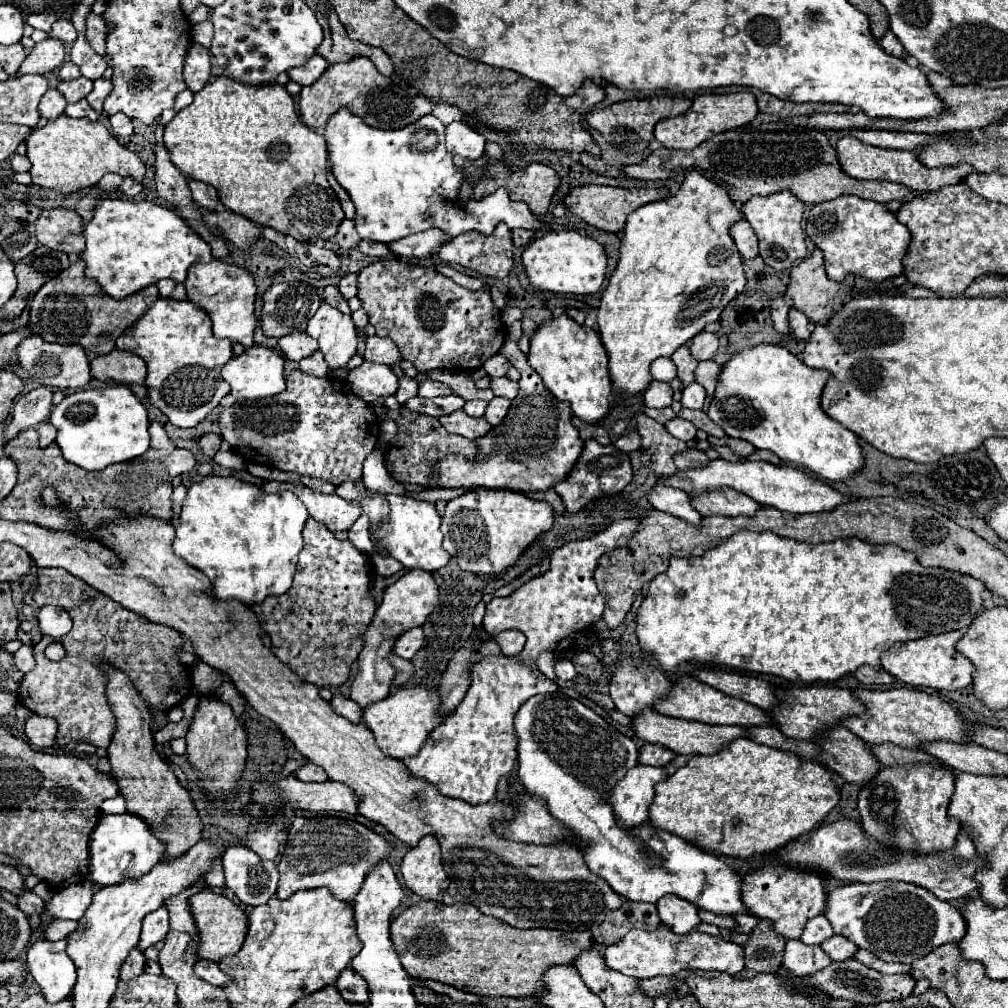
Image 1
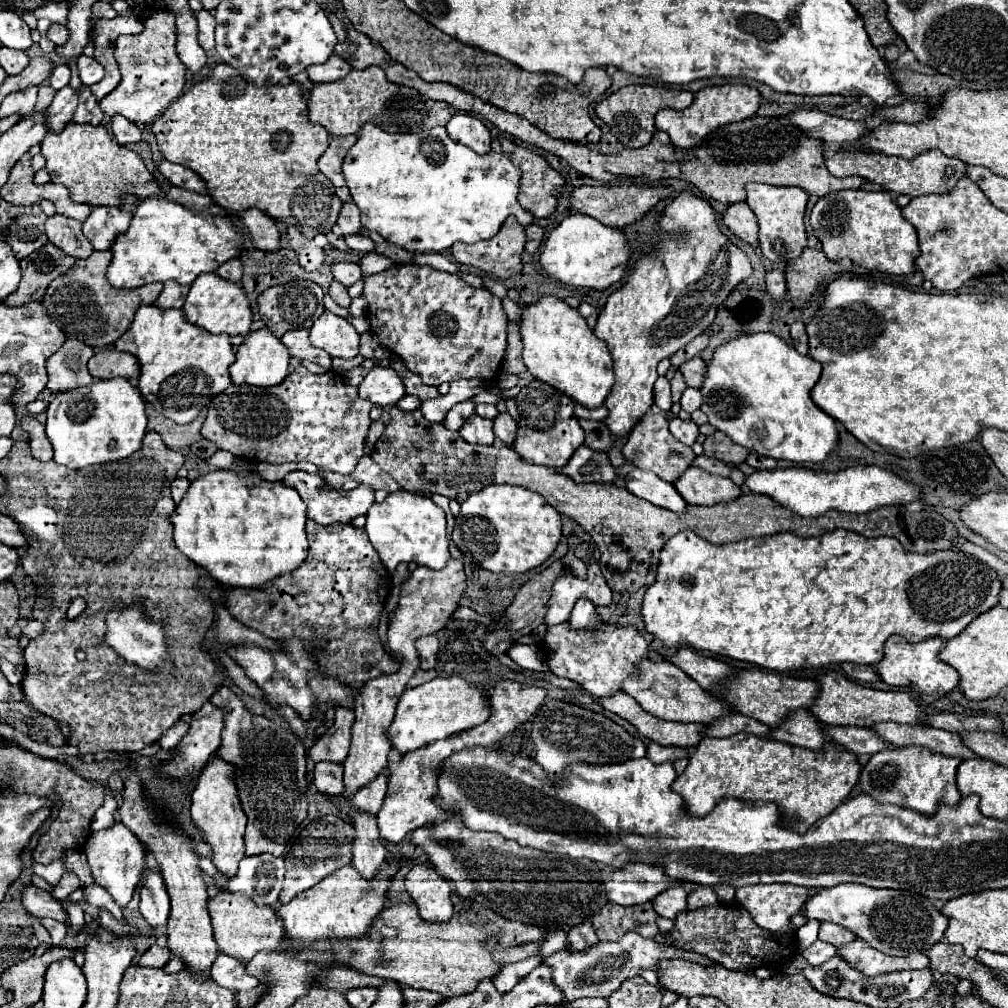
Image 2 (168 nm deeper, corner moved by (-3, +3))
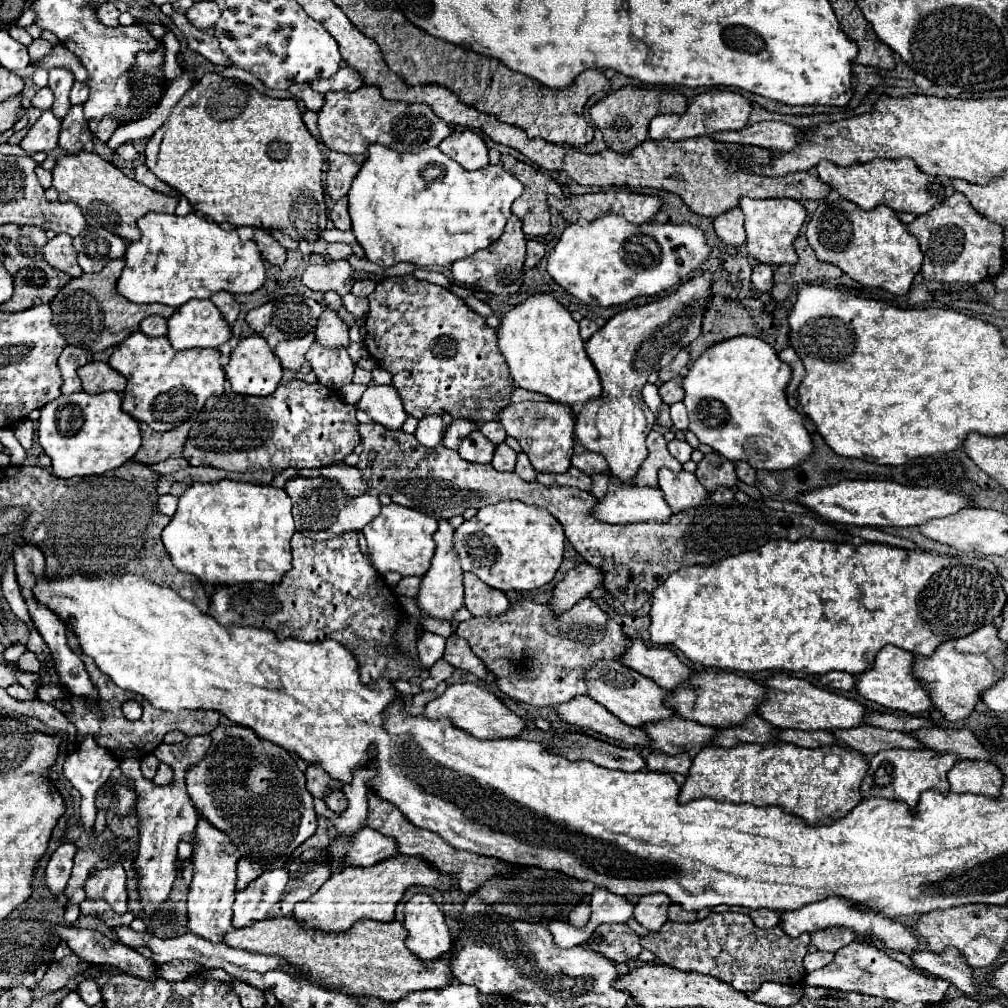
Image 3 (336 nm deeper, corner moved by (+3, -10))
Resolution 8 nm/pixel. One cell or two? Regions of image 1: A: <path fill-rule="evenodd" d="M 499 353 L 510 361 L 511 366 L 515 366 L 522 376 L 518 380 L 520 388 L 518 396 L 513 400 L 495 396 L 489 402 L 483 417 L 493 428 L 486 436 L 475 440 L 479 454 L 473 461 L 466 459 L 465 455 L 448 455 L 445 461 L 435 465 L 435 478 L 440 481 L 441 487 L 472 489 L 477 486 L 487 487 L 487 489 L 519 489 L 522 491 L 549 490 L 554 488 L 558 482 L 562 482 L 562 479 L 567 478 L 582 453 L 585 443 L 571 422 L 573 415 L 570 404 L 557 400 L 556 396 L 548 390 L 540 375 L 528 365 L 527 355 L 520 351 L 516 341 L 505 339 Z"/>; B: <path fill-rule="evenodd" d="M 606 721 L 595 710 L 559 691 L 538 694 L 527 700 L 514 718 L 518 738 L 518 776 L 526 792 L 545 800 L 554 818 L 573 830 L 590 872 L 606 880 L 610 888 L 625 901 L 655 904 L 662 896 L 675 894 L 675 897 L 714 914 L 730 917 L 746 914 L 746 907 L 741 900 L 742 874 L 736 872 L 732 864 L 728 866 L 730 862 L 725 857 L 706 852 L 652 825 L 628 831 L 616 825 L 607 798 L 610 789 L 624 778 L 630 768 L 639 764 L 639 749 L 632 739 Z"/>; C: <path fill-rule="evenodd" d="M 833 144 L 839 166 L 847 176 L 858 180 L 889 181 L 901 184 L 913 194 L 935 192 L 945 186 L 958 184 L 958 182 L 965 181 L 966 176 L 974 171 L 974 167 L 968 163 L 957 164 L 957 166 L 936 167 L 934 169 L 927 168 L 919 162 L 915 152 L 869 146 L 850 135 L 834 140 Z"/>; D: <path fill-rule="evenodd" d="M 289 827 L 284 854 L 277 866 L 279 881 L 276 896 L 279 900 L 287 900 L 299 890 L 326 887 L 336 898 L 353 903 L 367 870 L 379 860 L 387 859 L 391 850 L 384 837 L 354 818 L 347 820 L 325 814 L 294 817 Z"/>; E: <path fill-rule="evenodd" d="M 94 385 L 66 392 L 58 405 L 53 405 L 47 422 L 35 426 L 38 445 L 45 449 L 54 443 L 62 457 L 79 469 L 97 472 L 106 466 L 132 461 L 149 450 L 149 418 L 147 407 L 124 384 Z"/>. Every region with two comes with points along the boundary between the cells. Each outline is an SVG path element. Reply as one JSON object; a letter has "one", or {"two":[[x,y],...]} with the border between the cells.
{"A":{"two":[[511,400],[502,421],[493,427]]},"B":"one","C":"one","D":"one","E":{"two":[[47,420],[55,429],[54,442]]}}

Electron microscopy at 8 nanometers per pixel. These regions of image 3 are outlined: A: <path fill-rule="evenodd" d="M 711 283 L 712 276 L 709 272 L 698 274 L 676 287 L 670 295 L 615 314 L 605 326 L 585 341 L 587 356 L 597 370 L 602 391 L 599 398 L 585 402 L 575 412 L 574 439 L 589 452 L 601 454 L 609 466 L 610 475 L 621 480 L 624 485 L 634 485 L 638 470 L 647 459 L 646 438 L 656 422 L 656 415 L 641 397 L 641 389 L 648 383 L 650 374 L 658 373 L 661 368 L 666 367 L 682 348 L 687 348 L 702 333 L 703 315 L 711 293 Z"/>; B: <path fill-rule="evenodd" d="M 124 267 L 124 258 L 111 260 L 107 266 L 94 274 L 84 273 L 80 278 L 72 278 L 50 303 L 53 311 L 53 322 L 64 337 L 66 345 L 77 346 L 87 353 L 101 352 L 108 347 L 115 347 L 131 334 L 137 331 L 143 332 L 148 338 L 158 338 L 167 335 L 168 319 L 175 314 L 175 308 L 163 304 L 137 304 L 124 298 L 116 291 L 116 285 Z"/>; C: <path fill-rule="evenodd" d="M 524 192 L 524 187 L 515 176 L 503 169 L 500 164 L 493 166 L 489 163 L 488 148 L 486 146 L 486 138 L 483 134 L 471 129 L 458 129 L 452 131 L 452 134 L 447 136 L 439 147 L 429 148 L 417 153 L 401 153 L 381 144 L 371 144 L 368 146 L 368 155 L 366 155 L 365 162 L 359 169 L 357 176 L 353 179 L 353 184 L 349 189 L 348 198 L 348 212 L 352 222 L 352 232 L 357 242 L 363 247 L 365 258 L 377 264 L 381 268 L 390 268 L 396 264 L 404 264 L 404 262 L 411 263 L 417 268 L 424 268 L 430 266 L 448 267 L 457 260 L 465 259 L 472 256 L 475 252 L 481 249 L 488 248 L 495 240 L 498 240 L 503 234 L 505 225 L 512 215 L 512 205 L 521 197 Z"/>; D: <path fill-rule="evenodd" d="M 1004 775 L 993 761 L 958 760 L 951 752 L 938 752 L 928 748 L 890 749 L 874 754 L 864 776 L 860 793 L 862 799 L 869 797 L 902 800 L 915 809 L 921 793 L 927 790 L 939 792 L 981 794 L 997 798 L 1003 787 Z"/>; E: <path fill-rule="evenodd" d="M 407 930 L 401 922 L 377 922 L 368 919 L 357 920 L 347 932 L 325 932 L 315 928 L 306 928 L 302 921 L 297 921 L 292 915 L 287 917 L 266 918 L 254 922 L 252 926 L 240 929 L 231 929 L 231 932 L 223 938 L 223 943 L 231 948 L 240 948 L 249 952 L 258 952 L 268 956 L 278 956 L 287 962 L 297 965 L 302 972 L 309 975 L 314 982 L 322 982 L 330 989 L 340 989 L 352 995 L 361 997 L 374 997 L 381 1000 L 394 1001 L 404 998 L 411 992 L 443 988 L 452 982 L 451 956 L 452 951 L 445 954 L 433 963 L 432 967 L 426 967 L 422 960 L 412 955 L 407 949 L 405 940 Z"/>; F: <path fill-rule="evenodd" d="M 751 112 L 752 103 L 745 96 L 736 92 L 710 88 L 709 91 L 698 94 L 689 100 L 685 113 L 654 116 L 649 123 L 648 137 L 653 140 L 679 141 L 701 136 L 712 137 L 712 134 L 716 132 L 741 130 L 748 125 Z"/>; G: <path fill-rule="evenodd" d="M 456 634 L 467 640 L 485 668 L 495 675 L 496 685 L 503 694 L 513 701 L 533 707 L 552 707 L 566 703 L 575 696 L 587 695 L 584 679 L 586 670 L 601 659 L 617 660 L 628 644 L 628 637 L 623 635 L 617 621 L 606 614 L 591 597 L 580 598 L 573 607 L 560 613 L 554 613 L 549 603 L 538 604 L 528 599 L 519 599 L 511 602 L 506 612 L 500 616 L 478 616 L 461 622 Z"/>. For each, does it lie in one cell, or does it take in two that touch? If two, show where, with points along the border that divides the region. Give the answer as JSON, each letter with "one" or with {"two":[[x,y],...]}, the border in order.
{"A":"one","B":{"two":[[167,319],[157,314],[147,316],[139,323],[139,330]]},"C":{"two":[[437,147],[469,170],[489,164]]},"D":{"two":[[957,758],[946,774],[950,790]]},"E":"one","F":"one","G":"one"}

